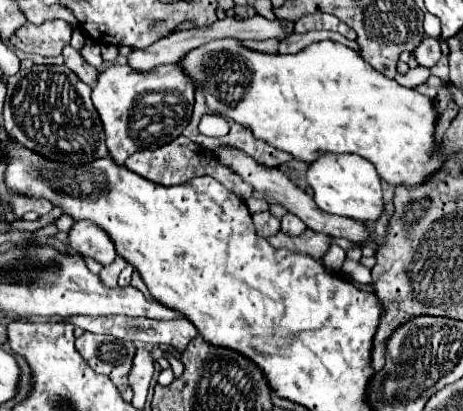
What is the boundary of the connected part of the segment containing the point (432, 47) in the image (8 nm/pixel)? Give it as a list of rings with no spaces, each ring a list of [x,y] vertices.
[[[424,38],[422,44],[414,50],[414,58],[420,66],[424,68],[432,68],[438,64],[442,52],[440,52],[440,44],[436,38]]]

